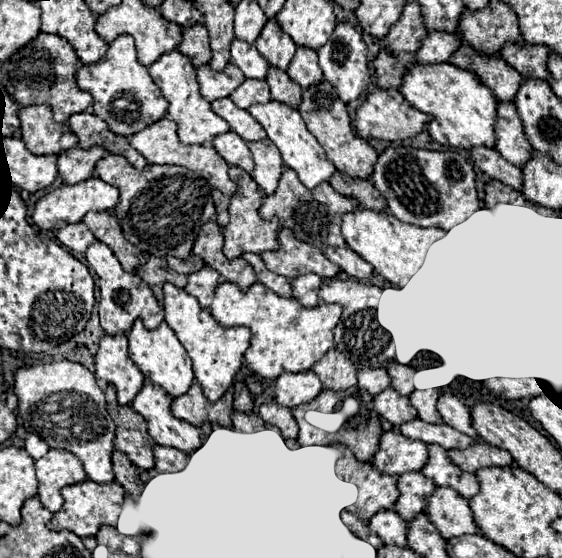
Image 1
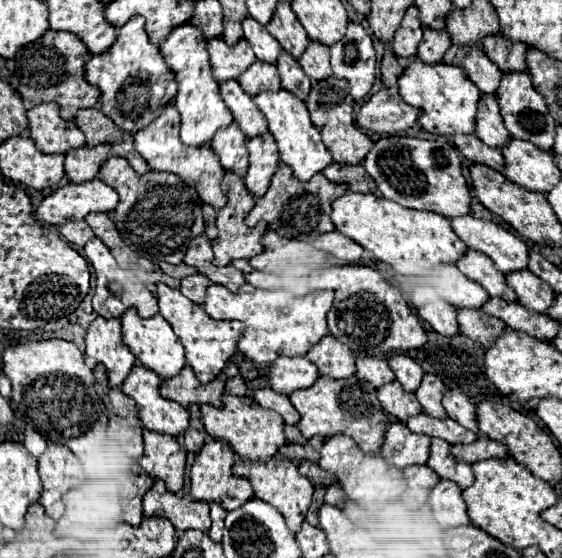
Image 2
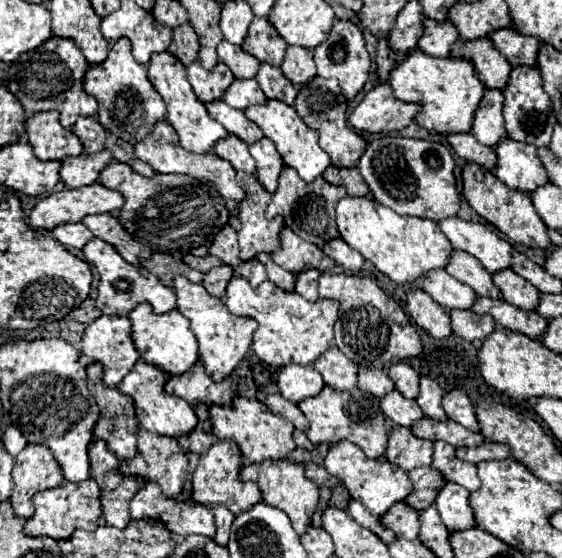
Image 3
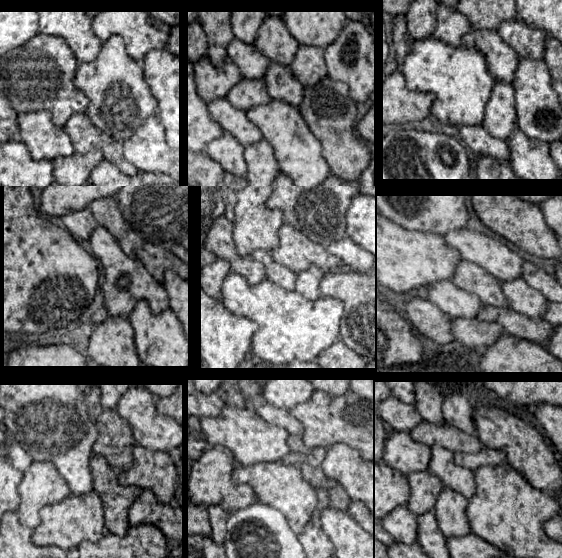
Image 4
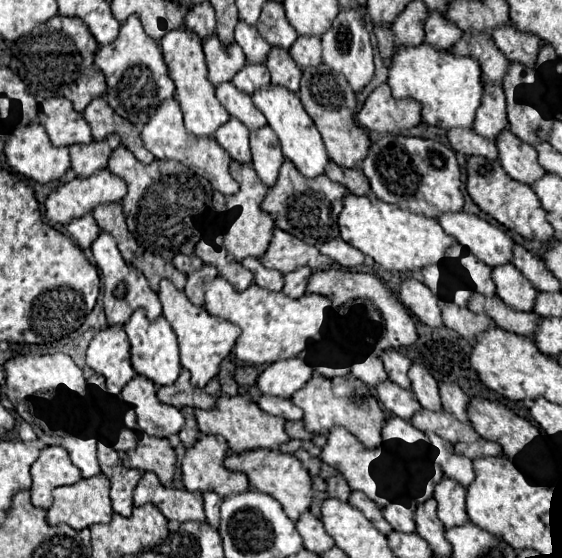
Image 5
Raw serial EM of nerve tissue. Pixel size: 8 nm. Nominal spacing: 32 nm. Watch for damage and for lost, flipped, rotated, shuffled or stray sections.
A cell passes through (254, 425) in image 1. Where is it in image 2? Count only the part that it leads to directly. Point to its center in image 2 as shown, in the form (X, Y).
(251, 432)

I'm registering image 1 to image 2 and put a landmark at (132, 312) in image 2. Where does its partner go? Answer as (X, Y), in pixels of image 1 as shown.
(139, 322)

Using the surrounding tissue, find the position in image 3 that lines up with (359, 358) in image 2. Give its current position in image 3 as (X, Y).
(363, 372)

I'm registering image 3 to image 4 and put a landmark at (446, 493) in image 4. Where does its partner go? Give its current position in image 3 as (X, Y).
(448, 485)

